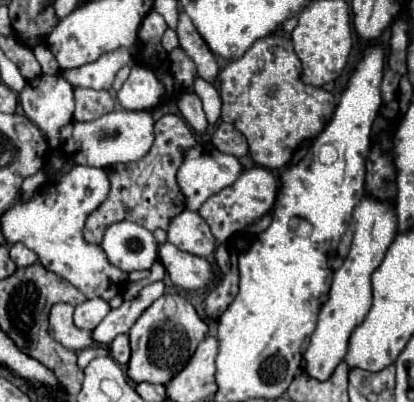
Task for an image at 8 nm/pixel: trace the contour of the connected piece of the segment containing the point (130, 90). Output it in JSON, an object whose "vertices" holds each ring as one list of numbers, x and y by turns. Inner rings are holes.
{"vertices":[[135,65,131,69,131,75,119,89,117,99,123,109,145,111,159,107,163,103,163,93,165,87,155,77,155,73,147,65]]}

